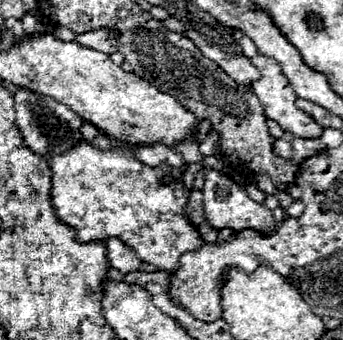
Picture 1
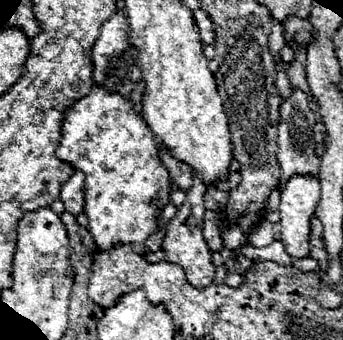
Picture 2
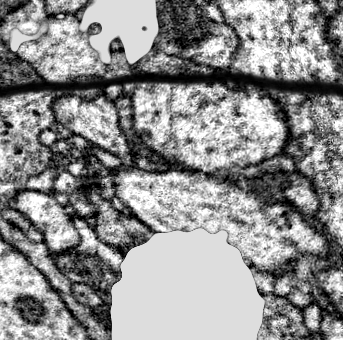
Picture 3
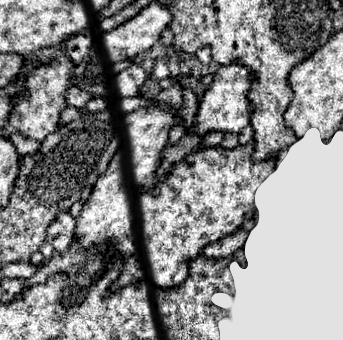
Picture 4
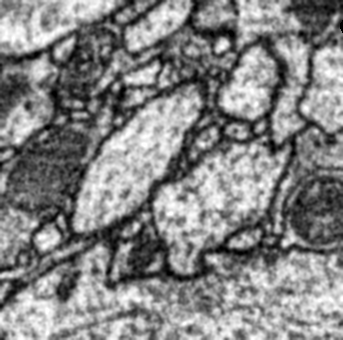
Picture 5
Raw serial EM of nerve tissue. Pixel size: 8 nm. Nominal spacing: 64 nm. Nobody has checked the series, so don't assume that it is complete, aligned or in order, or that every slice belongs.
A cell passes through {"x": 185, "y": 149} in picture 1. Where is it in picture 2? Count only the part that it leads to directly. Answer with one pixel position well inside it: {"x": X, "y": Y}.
{"x": 183, "y": 241}

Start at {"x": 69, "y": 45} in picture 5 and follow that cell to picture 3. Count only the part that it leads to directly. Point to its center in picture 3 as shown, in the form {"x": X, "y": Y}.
{"x": 82, "y": 292}

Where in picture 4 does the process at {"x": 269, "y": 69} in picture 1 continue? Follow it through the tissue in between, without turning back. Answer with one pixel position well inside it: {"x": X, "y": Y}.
{"x": 126, "y": 42}

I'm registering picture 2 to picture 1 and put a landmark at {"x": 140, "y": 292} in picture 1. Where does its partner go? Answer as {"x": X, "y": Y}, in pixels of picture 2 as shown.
{"x": 62, "y": 232}

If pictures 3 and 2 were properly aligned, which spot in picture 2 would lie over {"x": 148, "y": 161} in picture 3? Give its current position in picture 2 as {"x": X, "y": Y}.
{"x": 180, "y": 186}

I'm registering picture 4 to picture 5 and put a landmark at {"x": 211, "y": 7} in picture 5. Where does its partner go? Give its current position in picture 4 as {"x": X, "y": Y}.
{"x": 195, "y": 12}

